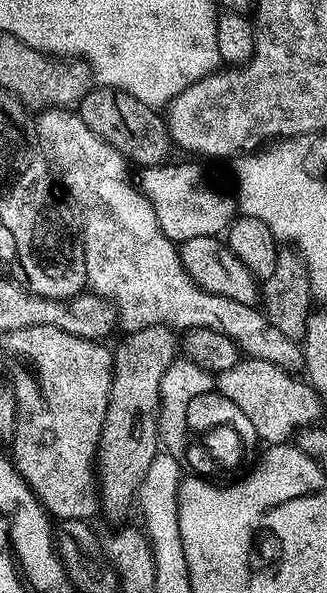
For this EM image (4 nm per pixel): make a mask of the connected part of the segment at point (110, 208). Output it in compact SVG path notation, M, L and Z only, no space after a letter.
M44 110L34 122L36 135L40 141L40 145L44 148L44 156L49 163L60 173L60 182L68 189L70 197L76 201L76 206L80 209L79 225L82 227L82 241L84 243L84 255L86 256L86 276L88 277L88 286L91 293L99 294L101 298L105 298L116 307L116 316L121 327L125 331L141 330L142 328L150 328L151 326L169 326L172 330L183 332L190 328L214 328L214 332L222 332L226 336L230 336L230 340L234 340L237 346L247 357L257 358L258 360L270 360L270 364L278 364L278 368L289 372L300 372L304 368L304 347L297 339L285 336L283 332L278 332L278 328L274 328L274 324L270 324L270 320L264 314L263 309L256 306L247 306L246 304L238 304L238 300L230 300L226 296L214 296L210 292L206 292L198 284L194 284L194 280L190 280L190 276L184 268L180 260L180 251L177 243L169 240L160 230L158 224L158 216L154 216L154 208L150 204L150 200L146 200L146 196L140 190L139 185L127 182L129 163L122 155L115 150L110 144L106 144L106 140L102 140L94 132L90 132L90 128L86 128L86 124L80 119L79 113L72 110Z

